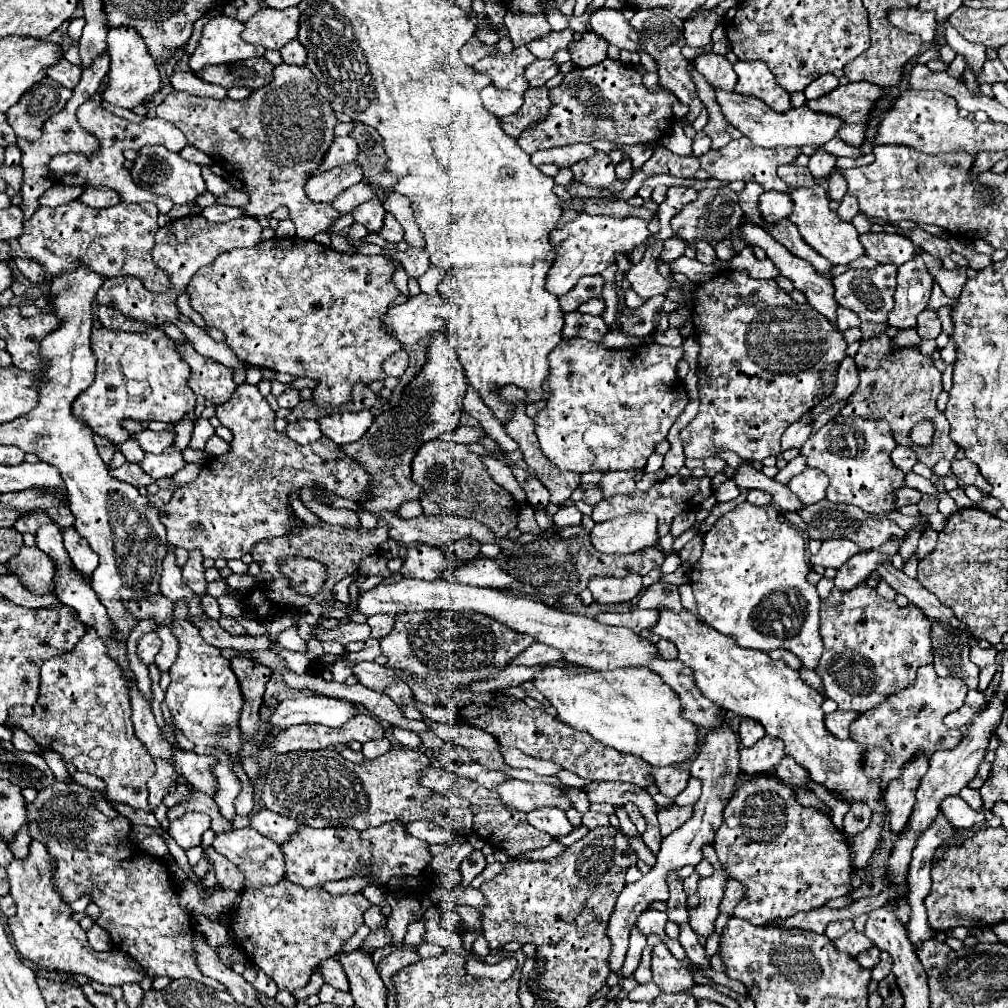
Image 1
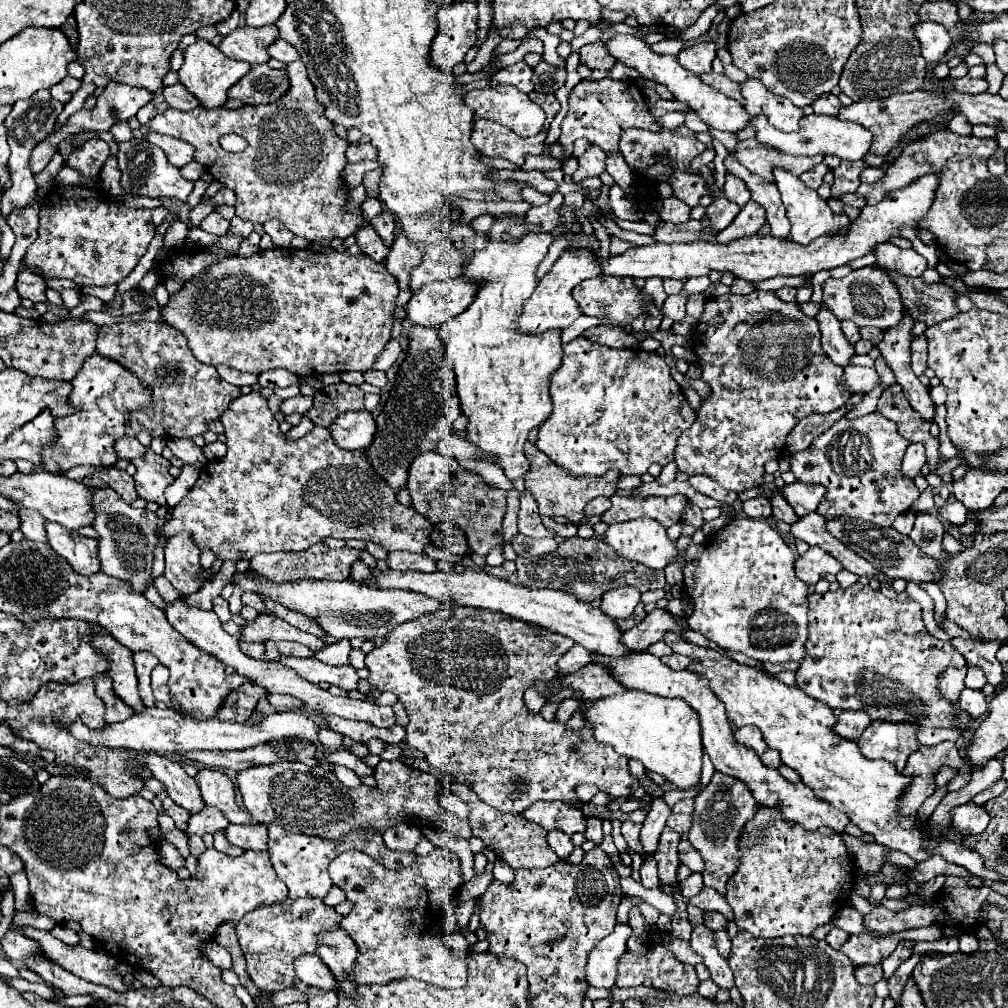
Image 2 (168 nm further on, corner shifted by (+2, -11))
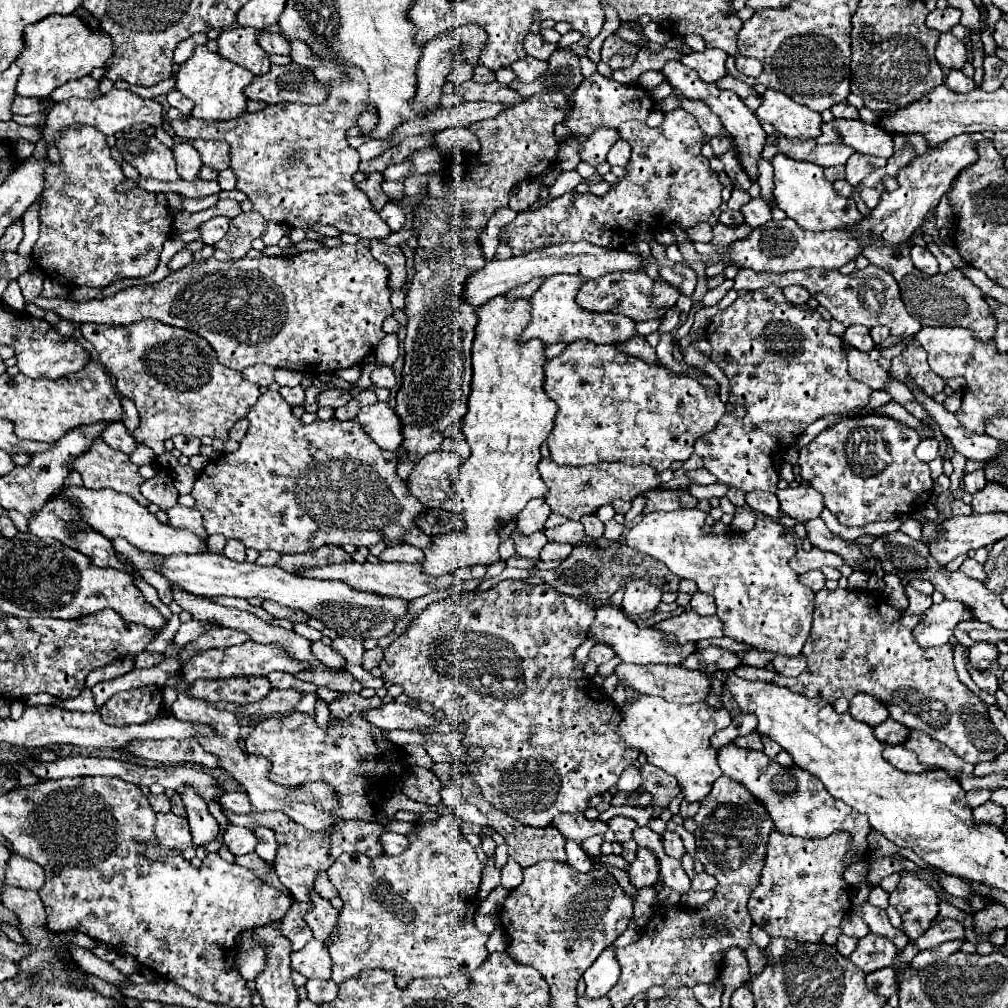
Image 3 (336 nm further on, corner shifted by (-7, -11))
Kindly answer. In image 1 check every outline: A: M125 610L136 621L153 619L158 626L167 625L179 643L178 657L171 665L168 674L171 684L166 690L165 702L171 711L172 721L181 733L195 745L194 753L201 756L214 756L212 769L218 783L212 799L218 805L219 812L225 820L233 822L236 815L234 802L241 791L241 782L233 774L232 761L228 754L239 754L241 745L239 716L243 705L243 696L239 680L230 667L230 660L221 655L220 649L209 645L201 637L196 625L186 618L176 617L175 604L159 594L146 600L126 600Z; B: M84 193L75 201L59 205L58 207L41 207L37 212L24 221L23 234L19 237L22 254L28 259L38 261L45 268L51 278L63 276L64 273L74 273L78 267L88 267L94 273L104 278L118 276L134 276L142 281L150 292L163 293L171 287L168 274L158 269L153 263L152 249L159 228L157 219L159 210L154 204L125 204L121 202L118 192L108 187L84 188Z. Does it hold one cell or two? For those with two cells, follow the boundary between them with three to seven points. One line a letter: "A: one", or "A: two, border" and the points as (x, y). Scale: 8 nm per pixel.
A: one
B: two, border (80, 198), (83, 203), (93, 208), (108, 207), (120, 202)

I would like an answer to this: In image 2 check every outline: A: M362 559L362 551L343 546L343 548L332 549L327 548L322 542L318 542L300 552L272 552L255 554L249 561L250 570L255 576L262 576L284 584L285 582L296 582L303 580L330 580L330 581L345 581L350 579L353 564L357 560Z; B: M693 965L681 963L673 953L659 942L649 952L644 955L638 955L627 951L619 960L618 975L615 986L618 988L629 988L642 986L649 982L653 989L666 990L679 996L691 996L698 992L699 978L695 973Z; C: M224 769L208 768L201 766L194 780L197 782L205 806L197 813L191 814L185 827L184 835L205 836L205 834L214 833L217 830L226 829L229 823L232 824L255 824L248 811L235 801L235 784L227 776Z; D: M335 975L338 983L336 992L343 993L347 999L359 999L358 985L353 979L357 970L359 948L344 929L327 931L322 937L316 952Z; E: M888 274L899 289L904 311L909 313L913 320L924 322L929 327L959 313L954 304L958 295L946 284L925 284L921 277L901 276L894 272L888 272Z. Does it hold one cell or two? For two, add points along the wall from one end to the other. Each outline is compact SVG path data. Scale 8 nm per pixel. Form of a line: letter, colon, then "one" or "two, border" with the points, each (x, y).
A: one
B: one
C: two, border (205, 805), (215, 807), (230, 822)
D: one
E: one

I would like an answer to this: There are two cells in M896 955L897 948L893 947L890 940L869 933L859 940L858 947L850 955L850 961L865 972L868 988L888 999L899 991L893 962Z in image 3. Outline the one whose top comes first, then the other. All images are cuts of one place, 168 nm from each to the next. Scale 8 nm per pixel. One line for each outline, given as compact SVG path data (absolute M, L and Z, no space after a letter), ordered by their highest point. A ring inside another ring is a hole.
M869 933L859 940L858 947L850 955L850 961L867 975L876 970L894 966L896 955L897 948L893 947L890 940L885 939L884 936Z
M888 966L867 974L865 980L868 988L885 999L890 998L893 994L897 994L899 984L896 983L894 971L894 966Z

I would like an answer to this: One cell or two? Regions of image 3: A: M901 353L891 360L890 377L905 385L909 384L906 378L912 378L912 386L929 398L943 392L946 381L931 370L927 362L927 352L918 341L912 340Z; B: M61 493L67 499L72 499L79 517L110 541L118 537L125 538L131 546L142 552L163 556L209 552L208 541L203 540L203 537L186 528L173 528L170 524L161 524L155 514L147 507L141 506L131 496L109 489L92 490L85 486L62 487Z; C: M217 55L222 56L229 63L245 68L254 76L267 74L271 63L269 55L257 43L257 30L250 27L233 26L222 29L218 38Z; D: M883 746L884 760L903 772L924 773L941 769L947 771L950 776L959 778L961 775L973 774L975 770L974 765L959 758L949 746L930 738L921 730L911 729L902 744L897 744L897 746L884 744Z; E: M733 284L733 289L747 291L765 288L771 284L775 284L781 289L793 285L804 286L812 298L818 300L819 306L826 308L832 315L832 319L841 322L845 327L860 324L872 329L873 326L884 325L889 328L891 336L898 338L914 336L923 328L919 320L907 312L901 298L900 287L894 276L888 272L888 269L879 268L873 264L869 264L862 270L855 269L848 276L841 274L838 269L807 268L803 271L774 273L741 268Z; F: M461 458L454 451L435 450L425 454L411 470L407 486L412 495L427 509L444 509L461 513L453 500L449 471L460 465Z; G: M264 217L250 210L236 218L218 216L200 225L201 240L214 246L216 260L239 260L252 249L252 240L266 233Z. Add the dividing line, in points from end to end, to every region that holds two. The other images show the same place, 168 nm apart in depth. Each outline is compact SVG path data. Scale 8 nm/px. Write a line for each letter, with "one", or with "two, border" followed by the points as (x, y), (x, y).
A: one
B: one
C: one
D: two, border (901, 745), (911, 750), (920, 762), (939, 768)
E: one
F: one
G: two, border (230, 219), (223, 236), (213, 245)

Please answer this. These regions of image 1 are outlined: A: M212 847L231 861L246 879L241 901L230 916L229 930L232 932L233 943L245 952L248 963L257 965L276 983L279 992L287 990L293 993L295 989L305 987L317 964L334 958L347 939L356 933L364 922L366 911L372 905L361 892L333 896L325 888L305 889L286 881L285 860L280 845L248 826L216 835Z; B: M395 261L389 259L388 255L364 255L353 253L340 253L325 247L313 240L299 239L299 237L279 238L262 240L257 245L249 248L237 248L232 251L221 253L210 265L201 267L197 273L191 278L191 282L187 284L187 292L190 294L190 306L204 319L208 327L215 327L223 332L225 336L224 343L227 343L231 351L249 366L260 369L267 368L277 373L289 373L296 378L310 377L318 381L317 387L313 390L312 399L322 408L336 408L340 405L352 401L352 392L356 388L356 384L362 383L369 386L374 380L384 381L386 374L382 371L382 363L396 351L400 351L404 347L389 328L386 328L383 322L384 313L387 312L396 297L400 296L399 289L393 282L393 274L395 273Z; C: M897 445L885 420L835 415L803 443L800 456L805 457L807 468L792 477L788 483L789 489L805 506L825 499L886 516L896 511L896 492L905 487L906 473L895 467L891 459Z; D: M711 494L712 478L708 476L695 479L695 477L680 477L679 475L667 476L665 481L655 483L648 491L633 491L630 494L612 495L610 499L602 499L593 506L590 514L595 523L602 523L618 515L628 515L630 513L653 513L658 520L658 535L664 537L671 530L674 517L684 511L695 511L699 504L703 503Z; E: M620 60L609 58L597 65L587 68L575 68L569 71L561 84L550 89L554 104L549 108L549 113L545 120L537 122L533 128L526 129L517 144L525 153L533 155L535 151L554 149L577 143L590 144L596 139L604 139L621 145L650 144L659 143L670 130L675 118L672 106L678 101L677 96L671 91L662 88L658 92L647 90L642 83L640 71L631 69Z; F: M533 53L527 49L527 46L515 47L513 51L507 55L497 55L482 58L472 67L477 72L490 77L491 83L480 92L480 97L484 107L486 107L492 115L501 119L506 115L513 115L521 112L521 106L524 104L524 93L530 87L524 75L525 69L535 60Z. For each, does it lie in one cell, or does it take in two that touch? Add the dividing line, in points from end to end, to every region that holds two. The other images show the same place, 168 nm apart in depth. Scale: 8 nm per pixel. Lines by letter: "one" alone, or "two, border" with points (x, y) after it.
A: two, border (284, 878), (274, 884), (253, 888), (246, 887)
B: one
C: two, border (807, 468), (818, 468), (827, 477), (828, 484), (824, 494), (825, 498)
D: one
E: one
F: two, border (491, 82), (499, 88), (507, 88), (510, 91), (523, 94)

